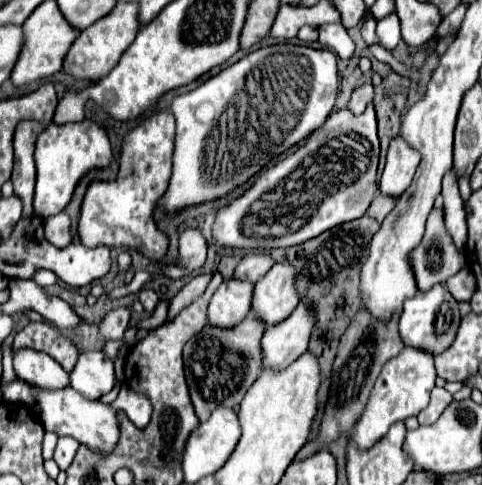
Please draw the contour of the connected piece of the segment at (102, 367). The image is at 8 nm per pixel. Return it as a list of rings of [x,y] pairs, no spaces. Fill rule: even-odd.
[[[84,350],[78,356],[78,364],[74,366],[70,374],[70,386],[92,398],[98,400],[100,396],[108,394],[114,388],[114,368],[112,360],[106,358],[104,352],[100,350]]]

